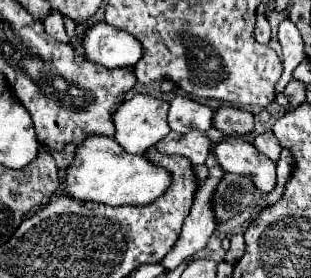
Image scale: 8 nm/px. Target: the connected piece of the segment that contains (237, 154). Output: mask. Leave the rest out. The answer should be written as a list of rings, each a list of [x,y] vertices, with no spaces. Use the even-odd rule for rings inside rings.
[[[225,137],[221,143],[213,147],[213,153],[217,155],[217,161],[223,167],[223,171],[251,177],[253,185],[261,193],[273,191],[277,183],[275,163],[267,159],[263,153],[259,153],[253,147],[253,143],[241,137]]]

